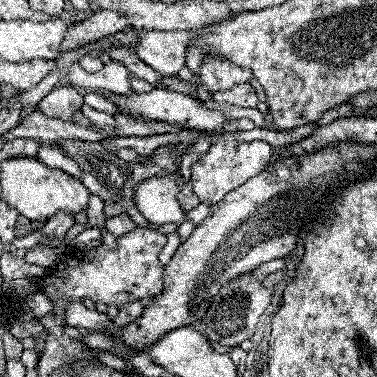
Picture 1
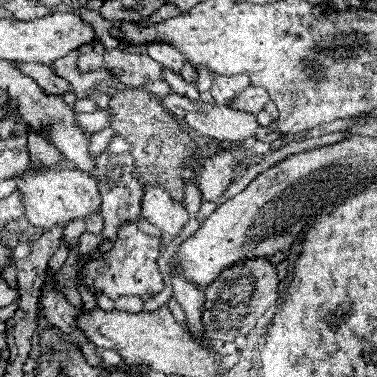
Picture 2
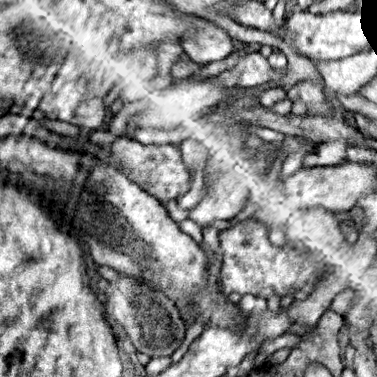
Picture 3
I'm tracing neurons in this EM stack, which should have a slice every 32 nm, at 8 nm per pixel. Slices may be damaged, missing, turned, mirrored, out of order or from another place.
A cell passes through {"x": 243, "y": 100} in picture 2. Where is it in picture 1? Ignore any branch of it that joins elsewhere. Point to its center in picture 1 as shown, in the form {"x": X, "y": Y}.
{"x": 243, "y": 95}

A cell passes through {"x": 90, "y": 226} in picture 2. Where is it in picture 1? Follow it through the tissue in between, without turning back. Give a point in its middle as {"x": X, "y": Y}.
{"x": 94, "y": 209}

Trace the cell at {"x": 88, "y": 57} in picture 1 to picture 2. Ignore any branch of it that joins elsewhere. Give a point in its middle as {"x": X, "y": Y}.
{"x": 86, "y": 63}

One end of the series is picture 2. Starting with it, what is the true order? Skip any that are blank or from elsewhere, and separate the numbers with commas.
2, 3, 1

